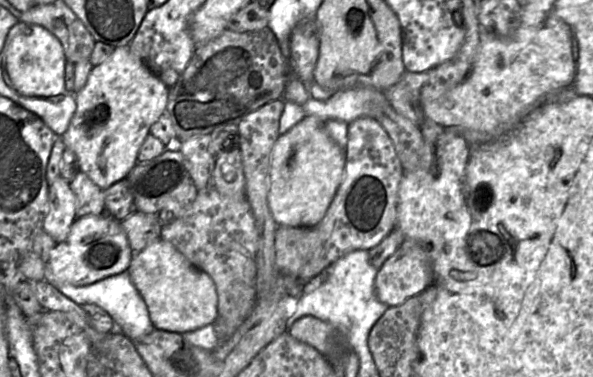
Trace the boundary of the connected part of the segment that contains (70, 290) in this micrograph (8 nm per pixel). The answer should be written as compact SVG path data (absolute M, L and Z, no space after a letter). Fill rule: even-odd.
M45 267L45 279L77 305L91 303L106 310L114 320L116 330L122 332L131 341L145 336L154 330L147 305L132 283L127 270L92 284L75 286L68 283L54 283L52 272Z

